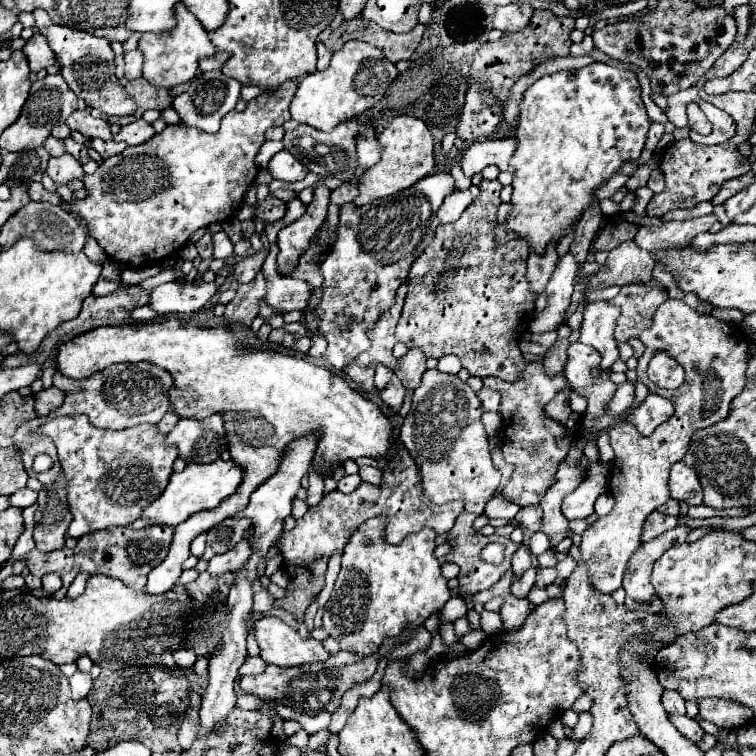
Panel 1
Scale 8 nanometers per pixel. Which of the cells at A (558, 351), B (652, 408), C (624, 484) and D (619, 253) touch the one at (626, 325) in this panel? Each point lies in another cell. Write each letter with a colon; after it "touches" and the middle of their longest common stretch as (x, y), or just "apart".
A: apart
B: apart
C: touches (652, 317)
D: touches (637, 283)

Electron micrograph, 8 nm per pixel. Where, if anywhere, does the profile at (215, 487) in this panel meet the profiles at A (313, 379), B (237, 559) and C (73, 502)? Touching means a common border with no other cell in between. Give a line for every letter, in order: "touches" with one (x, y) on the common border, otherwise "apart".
A: touches (221, 500)
B: apart
C: touches (160, 494)

